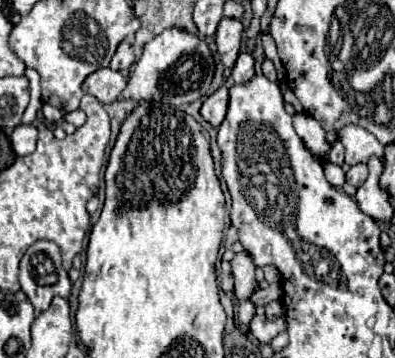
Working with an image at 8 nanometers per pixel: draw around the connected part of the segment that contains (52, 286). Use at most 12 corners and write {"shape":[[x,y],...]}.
{"shape":[[39,240],[19,264],[19,284],[37,312],[71,280],[55,242]]}

